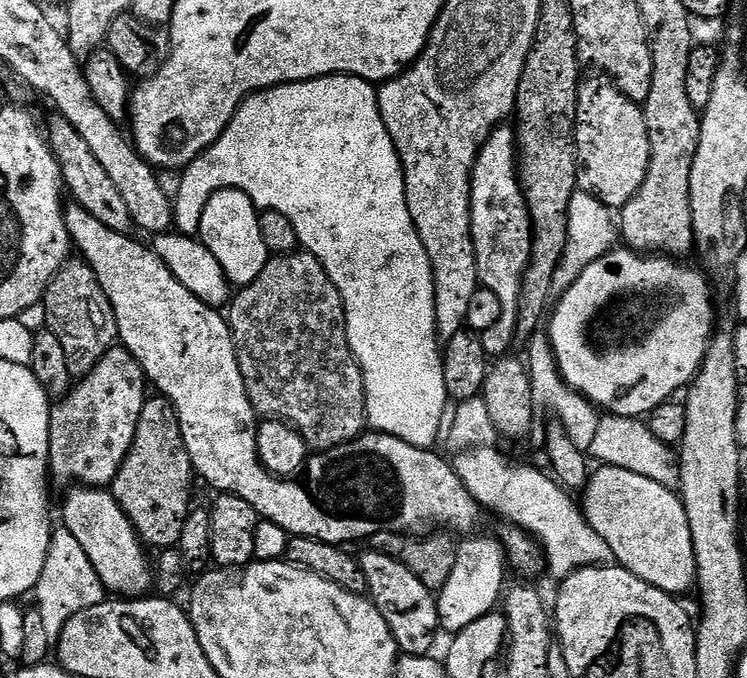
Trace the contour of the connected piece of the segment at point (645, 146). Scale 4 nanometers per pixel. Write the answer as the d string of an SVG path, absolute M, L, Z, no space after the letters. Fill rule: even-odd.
M585 75L576 89L576 183L579 191L601 200L607 208L619 210L642 190L650 166L650 134L646 130L643 107L635 104L610 77Z

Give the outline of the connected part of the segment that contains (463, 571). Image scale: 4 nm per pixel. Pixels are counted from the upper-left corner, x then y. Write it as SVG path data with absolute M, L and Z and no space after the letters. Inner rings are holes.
M472 534L459 541L454 558L454 570L450 570L450 578L446 578L446 586L438 593L436 605L440 615L440 628L455 634L466 630L466 626L478 622L478 618L487 616L501 603L505 591L504 572L506 573L506 557L504 545L492 536Z

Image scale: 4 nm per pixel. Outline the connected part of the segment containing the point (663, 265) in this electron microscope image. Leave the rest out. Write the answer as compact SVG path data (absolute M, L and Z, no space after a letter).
M616 246L602 258L590 262L590 266L586 266L586 270L582 270L580 277L559 293L560 301L558 301L558 296L550 312L552 321L549 322L548 329L546 329L548 342L552 345L552 352L556 356L556 365L560 367L560 377L564 379L564 383L570 385L575 392L583 394L587 400L596 405L597 409L613 416L644 418L656 407L671 401L679 388L681 390L687 389L691 385L692 379L696 377L696 371L700 369L700 364L704 361L708 342L714 335L712 296L708 293L707 278L698 269L691 268L688 264L679 264L680 262L676 258L665 258L660 254L633 252L627 246Z

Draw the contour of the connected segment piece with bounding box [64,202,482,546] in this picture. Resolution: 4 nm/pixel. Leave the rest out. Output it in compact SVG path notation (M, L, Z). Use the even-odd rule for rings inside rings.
M72 202L64 209L64 221L68 227L68 233L72 239L75 251L90 265L94 270L94 274L98 278L98 282L102 286L102 290L106 294L106 298L110 298L110 306L114 310L114 318L116 319L116 330L118 340L123 347L136 359L139 364L144 367L144 374L149 385L152 384L159 395L164 396L167 400L171 400L174 410L178 414L178 422L182 426L182 438L186 442L186 450L192 459L192 467L195 475L200 476L215 491L220 494L231 494L242 498L242 502L250 502L250 506L254 506L254 510L261 518L269 520L276 526L280 526L282 530L288 533L289 537L305 536L306 538L314 538L321 540L327 544L339 544L341 546L351 545L351 540L367 541L375 532L402 532L405 534L424 534L429 530L447 530L449 533L464 532L460 534L472 534L477 531L476 523L480 520L482 509L476 500L466 490L466 486L462 482L462 478L458 478L455 467L451 463L448 464L442 457L432 448L419 448L418 446L410 446L410 442L402 442L402 438L394 438L385 432L377 432L375 430L365 430L360 435L355 436L350 442L339 444L333 448L329 448L327 452L316 452L309 455L308 463L302 473L302 481L296 478L281 478L271 476L262 466L262 462L258 458L258 438L256 430L258 427L258 413L256 407L250 402L248 391L244 385L244 379L240 373L238 366L238 354L236 347L232 341L232 331L228 329L227 319L217 309L206 306L197 296L190 294L190 290L186 290L186 286L182 286L182 282L178 282L170 274L168 267L162 262L162 258L158 258L158 254L153 252L147 243L139 244L136 240L131 240L128 232L116 232L112 228L107 228L102 222L98 222L98 218L94 218L94 214L90 214L83 208L81 204Z

